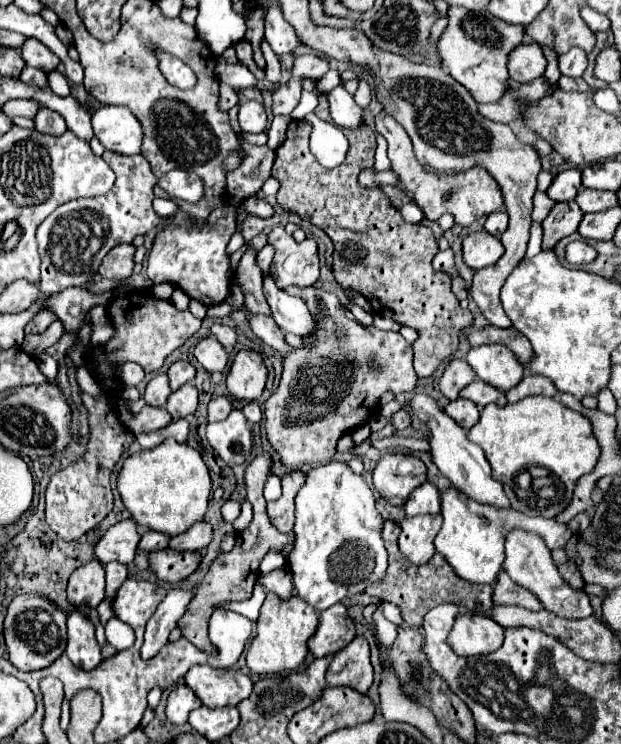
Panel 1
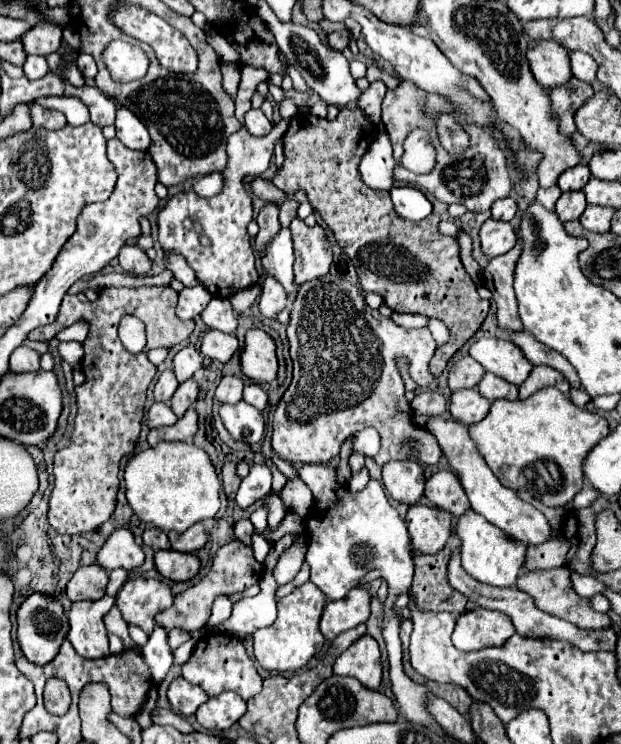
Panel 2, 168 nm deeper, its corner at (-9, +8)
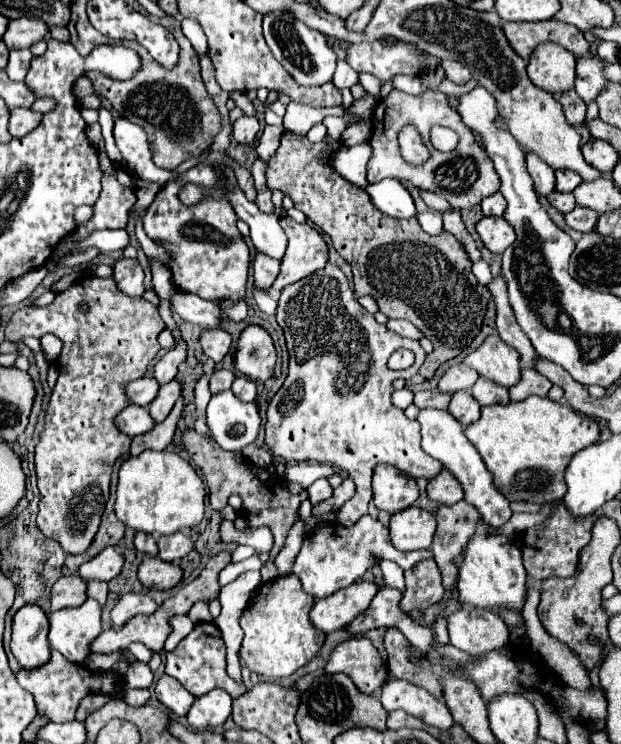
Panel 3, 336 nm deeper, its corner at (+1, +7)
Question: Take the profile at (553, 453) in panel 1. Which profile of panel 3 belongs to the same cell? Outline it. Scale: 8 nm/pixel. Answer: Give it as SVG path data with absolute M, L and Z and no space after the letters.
M530 397L522 403L510 403L510 405L486 405L480 411L480 419L470 423L466 427L466 437L472 445L476 445L476 451L484 459L486 469L494 477L494 487L500 489L508 501L520 501L520 503L550 503L558 501L566 493L564 485L564 469L570 463L570 457L574 453L586 449L588 445L594 445L600 437L598 423L592 417L574 413L568 405L550 401L548 397Z

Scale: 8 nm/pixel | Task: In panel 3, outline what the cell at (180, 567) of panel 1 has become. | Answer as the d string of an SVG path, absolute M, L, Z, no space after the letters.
M146 555L138 567L138 579L144 587L150 589L172 589L182 579L182 569L178 563L166 563L158 557Z

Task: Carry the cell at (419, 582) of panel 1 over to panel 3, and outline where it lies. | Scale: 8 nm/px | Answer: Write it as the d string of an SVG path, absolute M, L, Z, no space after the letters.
M434 559L420 561L412 569L404 571L406 591L402 593L402 613L410 613L414 609L424 611L426 607L442 601L442 577L438 573L438 565Z

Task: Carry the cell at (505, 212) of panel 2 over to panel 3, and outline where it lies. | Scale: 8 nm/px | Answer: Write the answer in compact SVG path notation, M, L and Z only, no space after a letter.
M494 193L486 199L482 199L482 213L484 215L502 215L506 209L506 199L502 197L502 193Z

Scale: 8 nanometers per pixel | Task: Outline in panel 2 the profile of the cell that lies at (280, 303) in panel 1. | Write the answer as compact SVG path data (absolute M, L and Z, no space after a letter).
M282 228L266 246L262 266L268 274L276 276L276 280L284 286L286 294L290 300L296 298L298 286L294 284L294 274L292 274L292 264L294 264L294 252L292 252L292 236L288 228Z

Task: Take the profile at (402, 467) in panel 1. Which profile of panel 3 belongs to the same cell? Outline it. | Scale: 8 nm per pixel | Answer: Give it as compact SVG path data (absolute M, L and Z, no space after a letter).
M378 465L372 477L372 501L380 511L398 513L418 499L418 485L392 465Z

